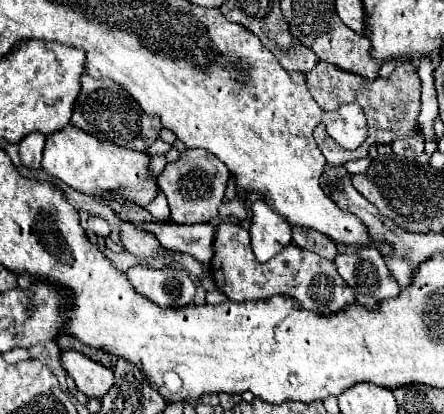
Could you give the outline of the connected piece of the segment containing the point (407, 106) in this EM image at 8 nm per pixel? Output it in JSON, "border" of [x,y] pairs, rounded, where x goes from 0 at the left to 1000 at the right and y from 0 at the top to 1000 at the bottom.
{"border":[[[716,150],[694,179],[689,179],[694,217],[703,222],[703,237],[716,246],[730,266],[757,266],[775,251],[806,251],[820,266],[824,295],[829,295],[829,329],[802,362],[779,362],[734,319],[725,300],[707,309],[707,333],[716,357],[725,362],[739,396],[779,396],[788,386],[815,382],[829,372],[833,348],[878,348],[896,333],[928,329],[941,309],[941,271],[946,271],[946,188],[937,179],[937,159],[928,150],[901,155],[874,188],[842,188],[820,193],[815,184],[802,184],[793,174],[775,174],[770,164],[757,164],[739,150]]]}

